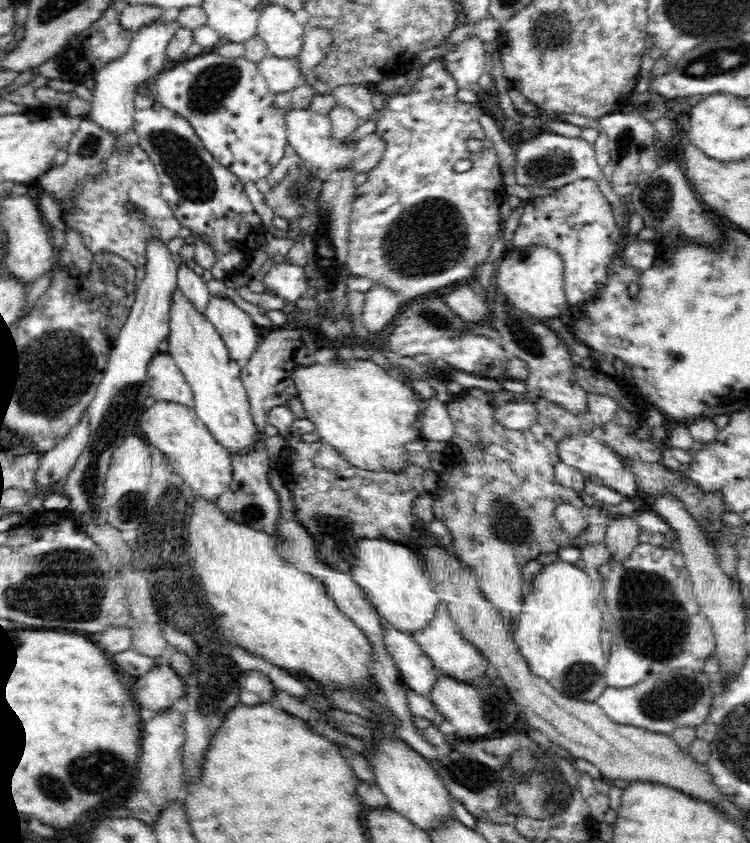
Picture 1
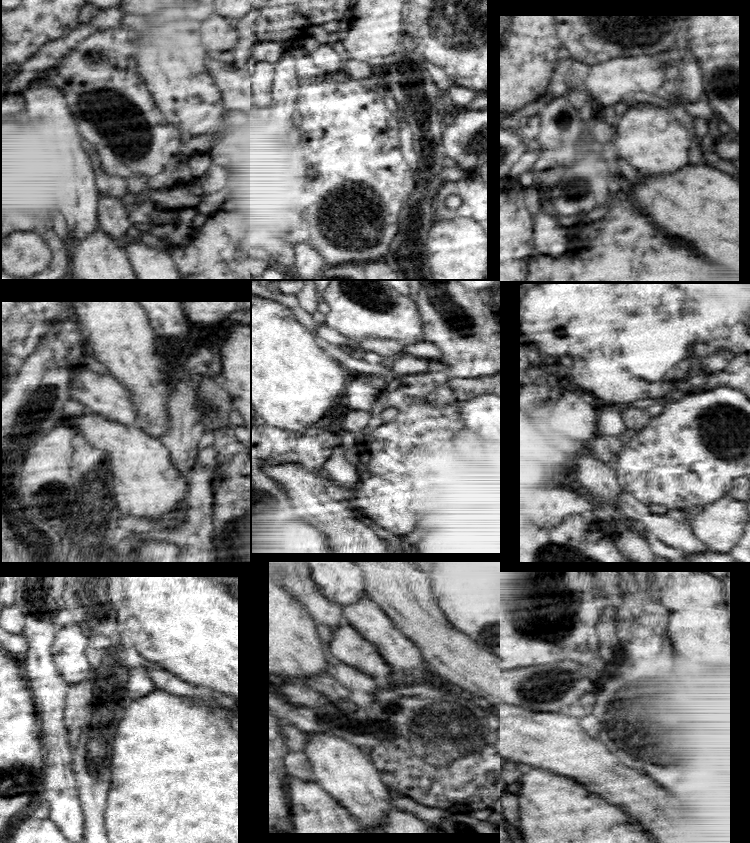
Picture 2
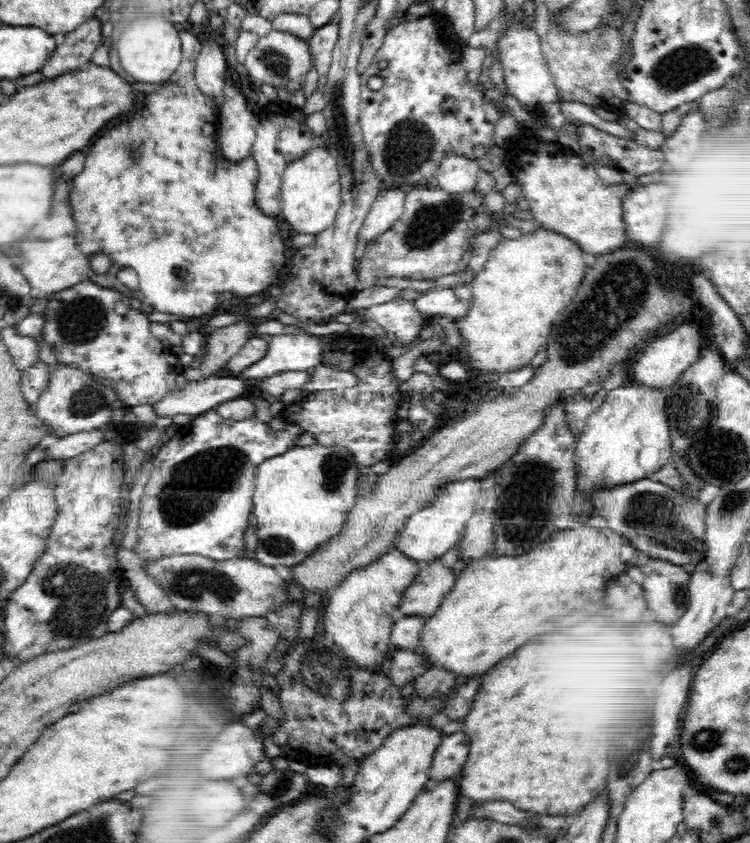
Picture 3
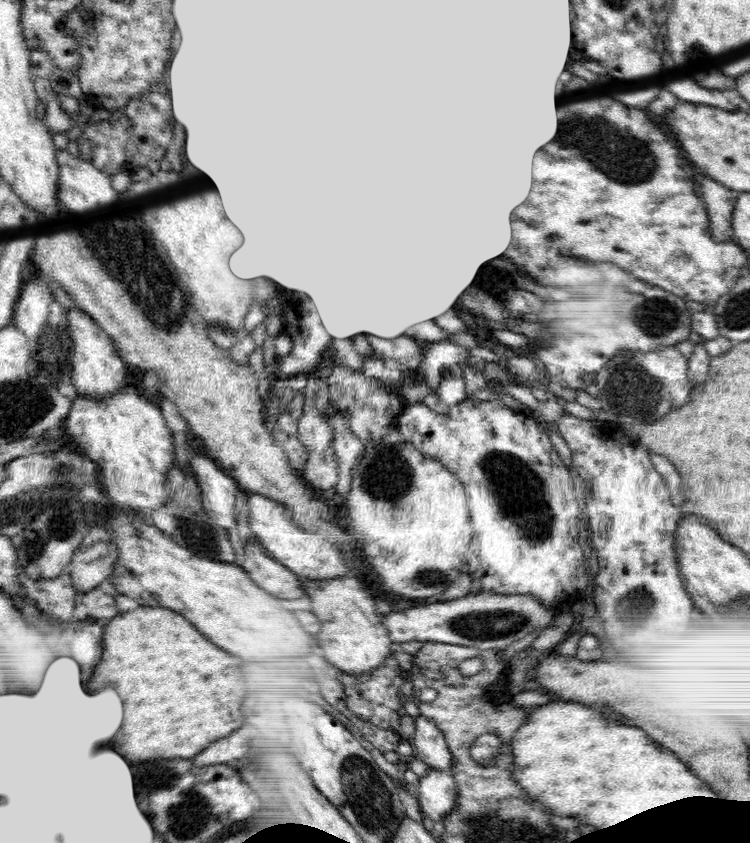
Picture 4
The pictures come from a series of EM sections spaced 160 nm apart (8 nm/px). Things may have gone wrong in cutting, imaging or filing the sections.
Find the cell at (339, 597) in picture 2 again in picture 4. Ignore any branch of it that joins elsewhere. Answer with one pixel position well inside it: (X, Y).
(313, 560)

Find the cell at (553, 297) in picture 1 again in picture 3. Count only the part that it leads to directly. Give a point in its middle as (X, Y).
(311, 196)

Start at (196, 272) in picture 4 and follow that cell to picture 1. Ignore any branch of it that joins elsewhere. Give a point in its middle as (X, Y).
(360, 412)

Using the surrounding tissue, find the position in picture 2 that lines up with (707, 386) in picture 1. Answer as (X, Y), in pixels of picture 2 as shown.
(652, 378)

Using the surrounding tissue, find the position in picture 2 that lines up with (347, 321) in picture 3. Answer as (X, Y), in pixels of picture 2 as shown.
(429, 364)

